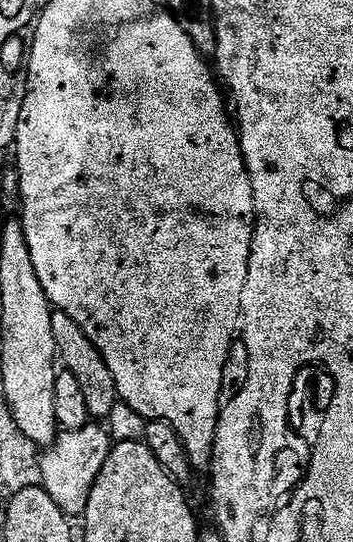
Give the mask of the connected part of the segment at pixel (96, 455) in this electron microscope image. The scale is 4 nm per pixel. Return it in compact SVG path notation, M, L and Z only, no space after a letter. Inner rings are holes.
M88 425L76 431L63 431L51 444L49 450L40 454L41 477L46 481L45 486L50 491L55 504L68 517L86 516L86 495L91 492L91 486L97 481L97 477L111 452L113 439L110 439L99 427L102 426Z

